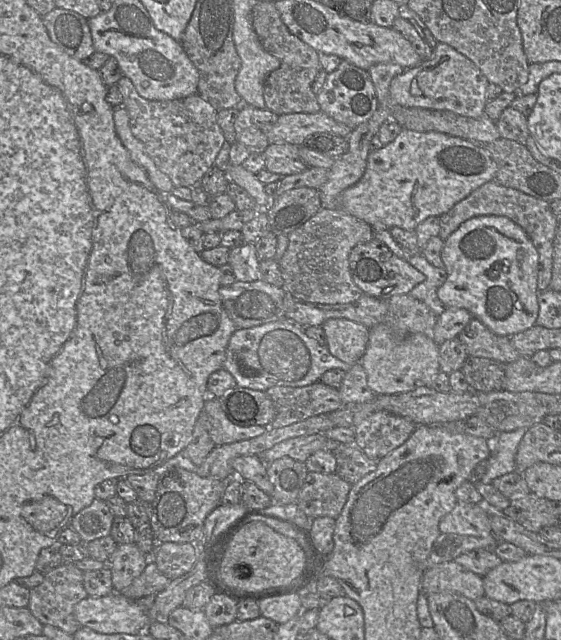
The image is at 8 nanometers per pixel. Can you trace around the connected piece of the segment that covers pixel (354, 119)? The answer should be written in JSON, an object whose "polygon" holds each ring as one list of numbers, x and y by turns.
{"polygon":[[342,60,336,70,327,74,325,83,317,95,317,101,322,112,352,130,370,119,378,108,375,87,368,71,347,60]]}

